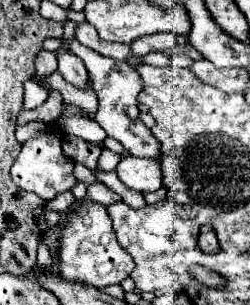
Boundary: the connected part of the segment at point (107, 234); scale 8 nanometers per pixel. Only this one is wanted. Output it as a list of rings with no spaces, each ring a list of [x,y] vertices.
[[[85,199],[77,207],[77,213],[69,219],[69,225],[65,227],[65,233],[61,237],[59,259],[55,265],[57,275],[63,281],[77,281],[81,285],[93,285],[97,289],[103,289],[107,285],[121,283],[131,275],[133,269],[133,259],[129,257],[129,253],[125,253],[125,249],[121,249],[121,245],[117,245],[117,237],[113,233],[107,209],[99,203]]]

